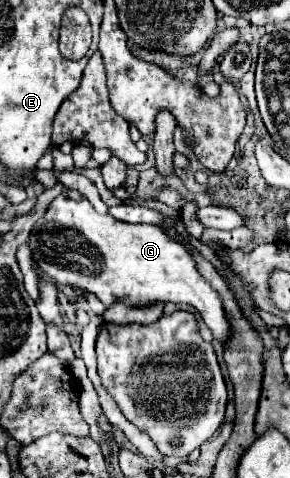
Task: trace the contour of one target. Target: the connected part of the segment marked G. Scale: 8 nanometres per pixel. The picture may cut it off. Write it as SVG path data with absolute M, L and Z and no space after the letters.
M63 188L45 216L33 226L29 248L41 272L55 284L81 286L93 292L105 308L121 300L135 308L167 302L189 304L201 314L215 340L227 344L231 338L231 324L219 292L199 274L185 246L171 240L159 226L127 224L109 214L101 216L77 190Z

